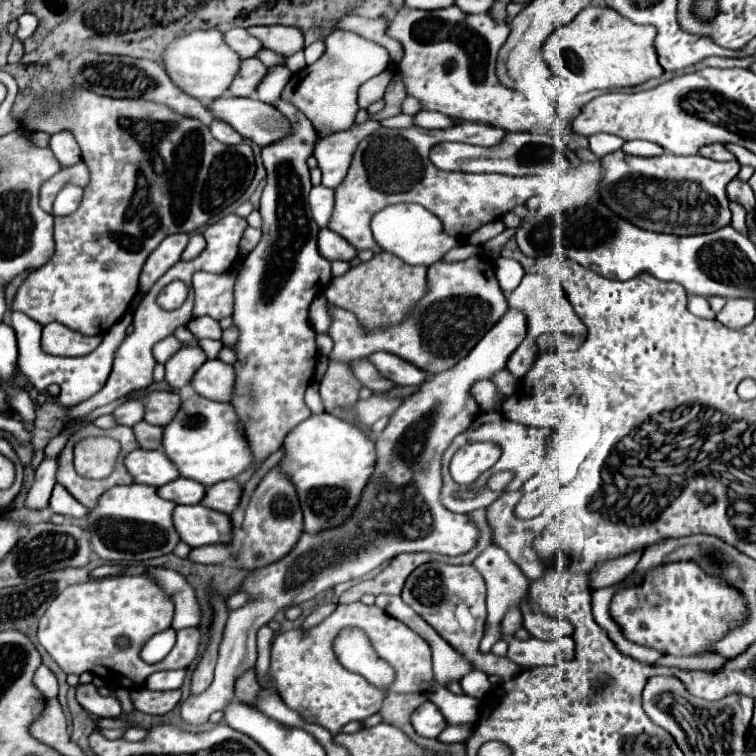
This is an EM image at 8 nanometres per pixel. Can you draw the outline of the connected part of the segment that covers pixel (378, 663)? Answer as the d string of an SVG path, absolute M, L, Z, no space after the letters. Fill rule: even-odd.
M343 628L333 642L333 652L343 668L361 674L369 684L383 688L393 682L393 668L375 654L361 628Z

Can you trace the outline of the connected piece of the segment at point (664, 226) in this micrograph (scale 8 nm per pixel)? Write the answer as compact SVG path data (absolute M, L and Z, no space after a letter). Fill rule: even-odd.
M613 152L603 156L603 200L639 228L665 234L705 234L731 224L725 186L737 176L739 162L717 162L711 158L661 154L657 158L627 156Z

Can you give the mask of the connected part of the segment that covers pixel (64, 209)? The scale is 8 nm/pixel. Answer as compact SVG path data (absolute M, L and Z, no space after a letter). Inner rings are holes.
M65 184L65 188L61 188L61 192L55 198L53 214L71 214L73 210L79 208L81 198L83 198L83 188L75 184Z

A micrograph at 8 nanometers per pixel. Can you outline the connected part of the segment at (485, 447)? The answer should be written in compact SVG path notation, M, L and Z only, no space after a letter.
M467 444L453 456L449 466L451 476L459 486L467 488L497 462L497 456L501 456L501 448L497 444Z

